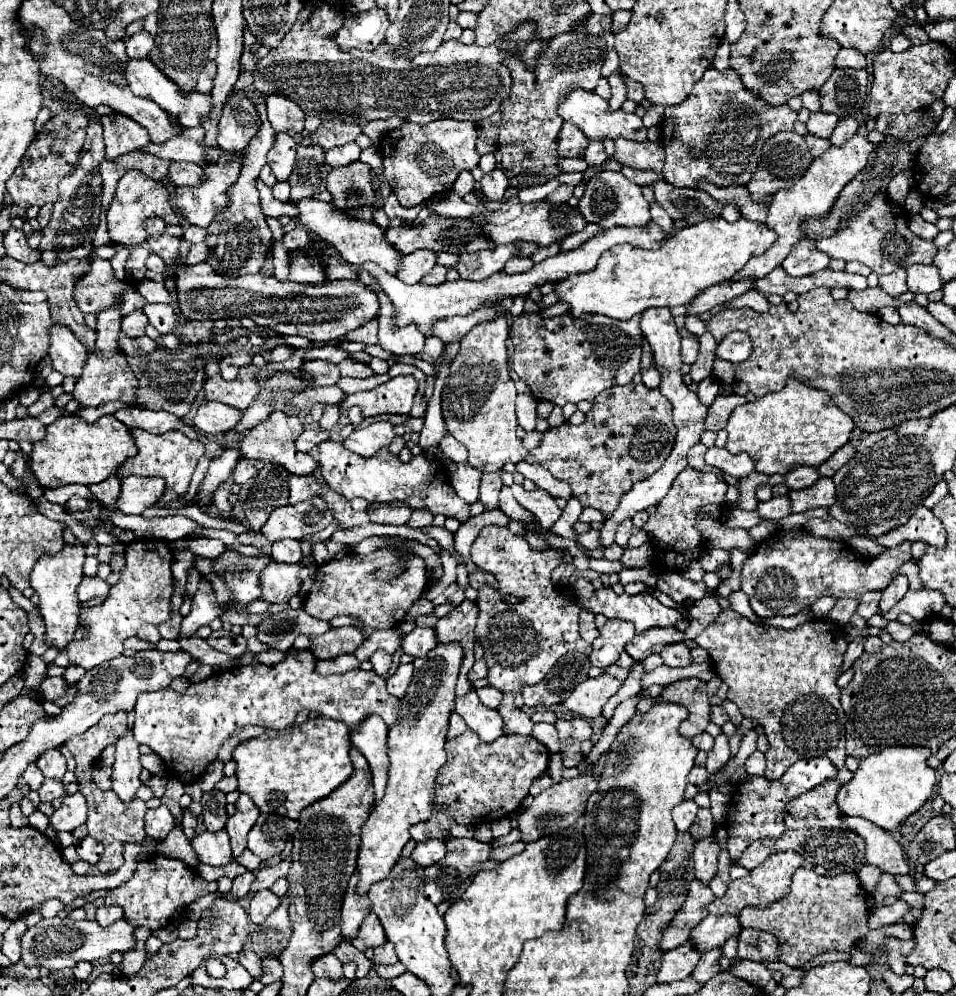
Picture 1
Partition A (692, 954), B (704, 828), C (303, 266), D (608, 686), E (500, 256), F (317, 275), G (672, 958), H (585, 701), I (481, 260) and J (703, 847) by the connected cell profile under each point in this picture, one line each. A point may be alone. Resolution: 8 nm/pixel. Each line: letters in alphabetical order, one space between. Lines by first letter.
A G
B
C F
D H
E I
J

